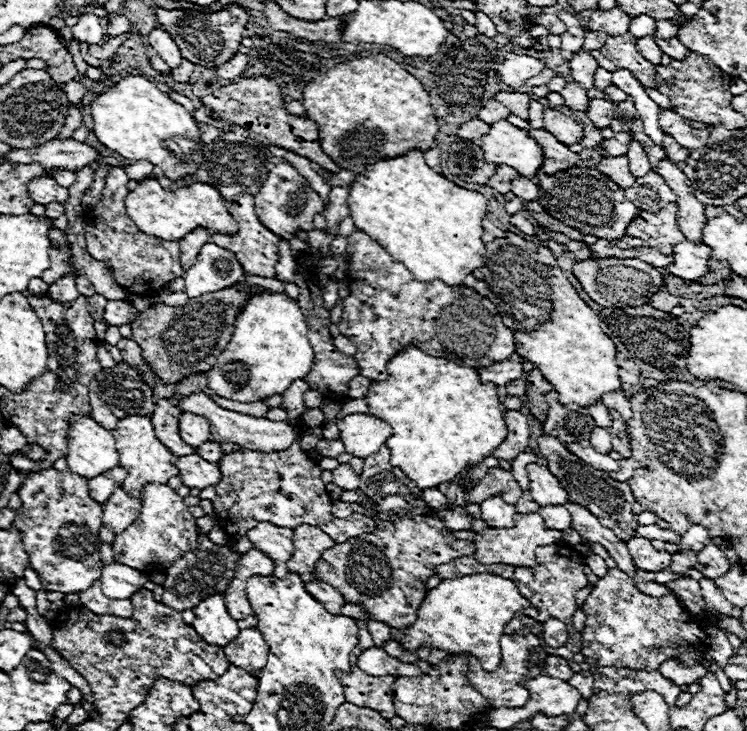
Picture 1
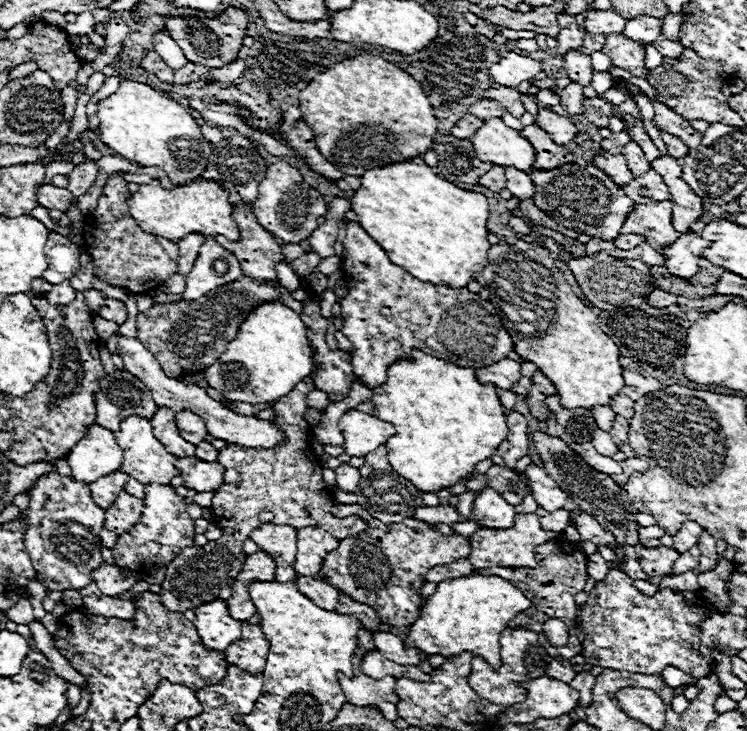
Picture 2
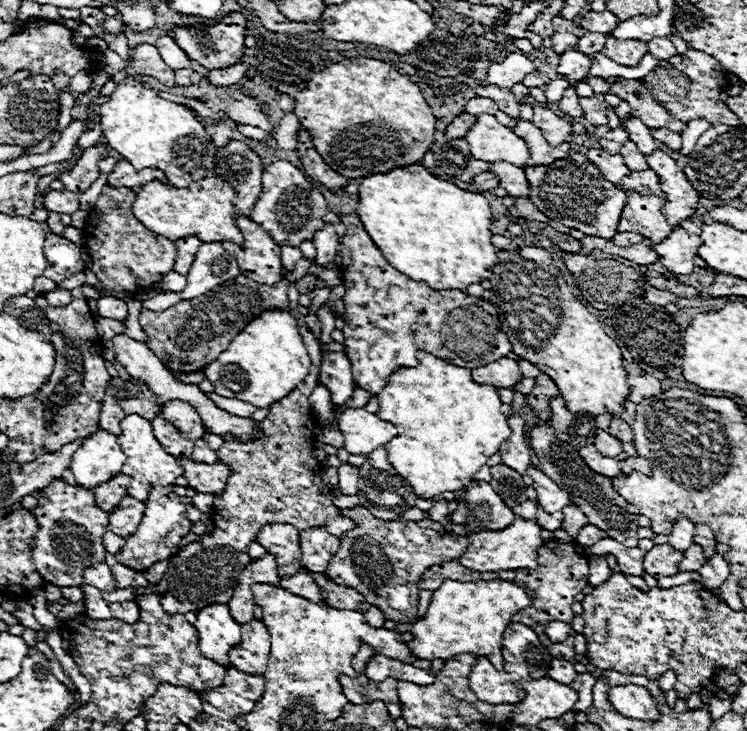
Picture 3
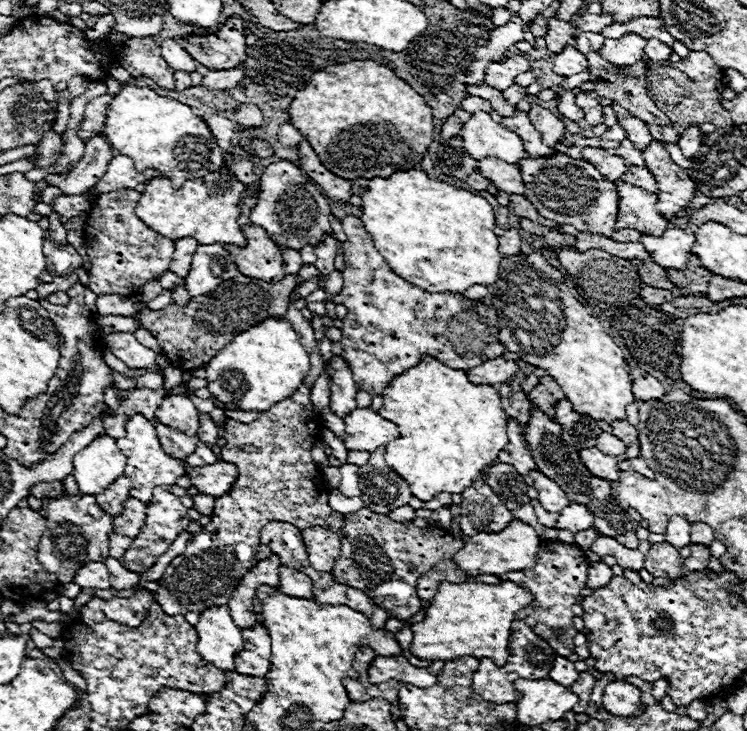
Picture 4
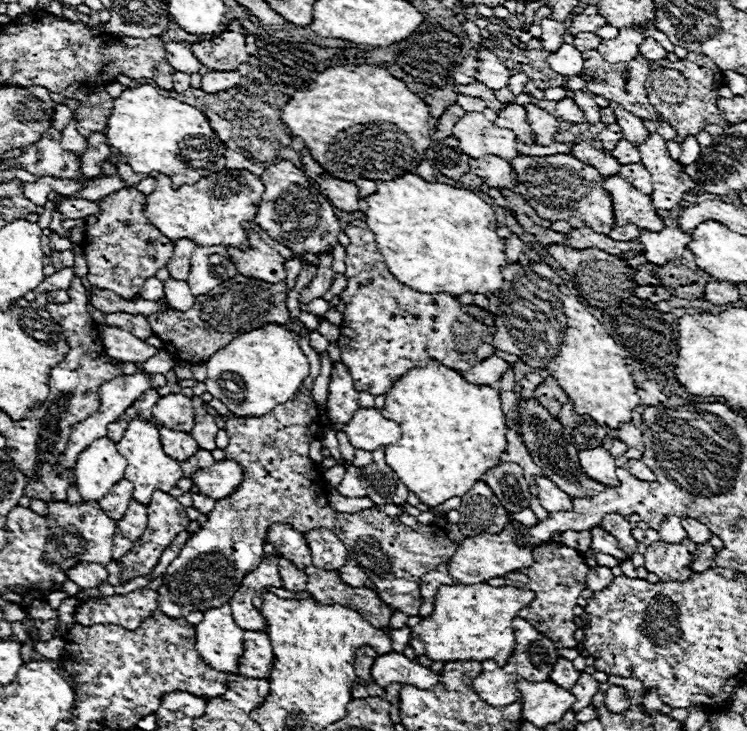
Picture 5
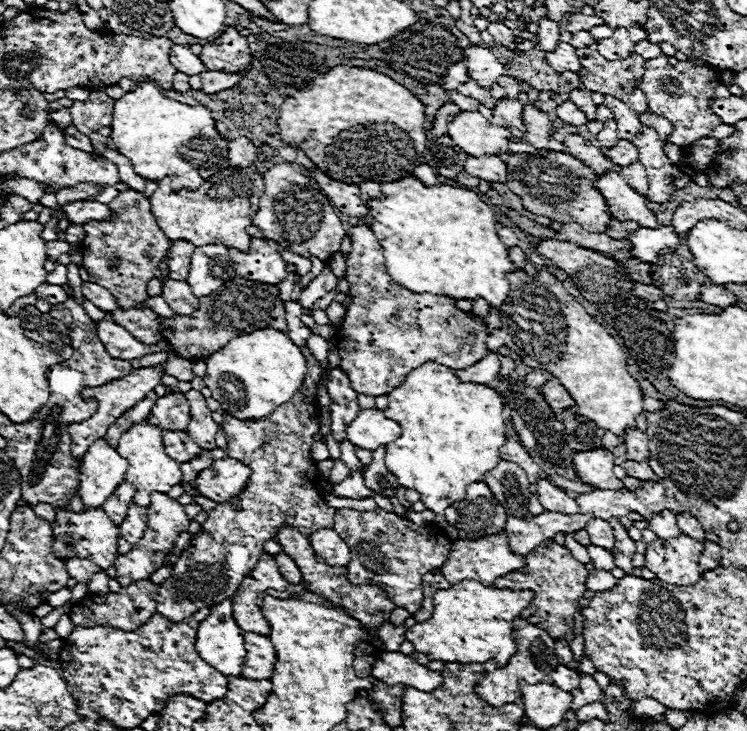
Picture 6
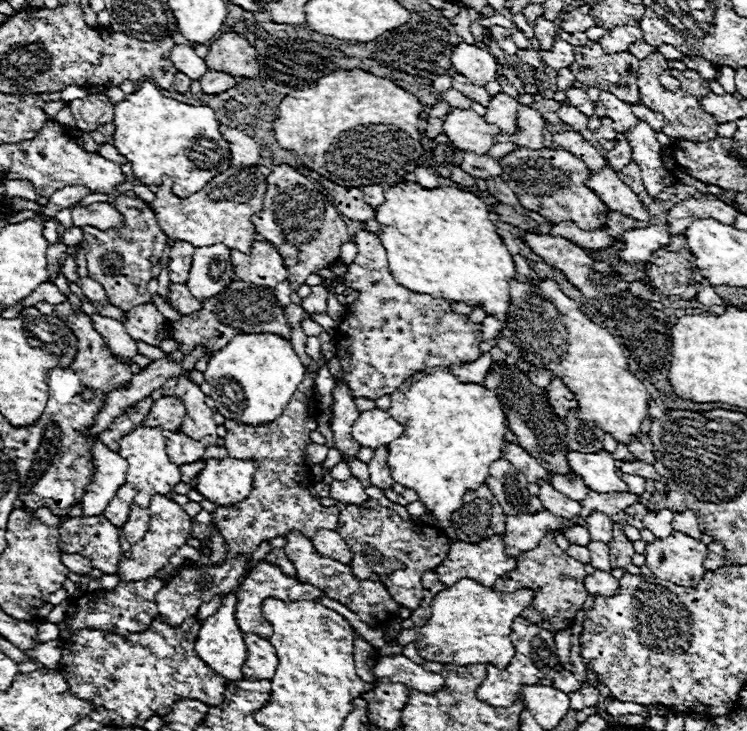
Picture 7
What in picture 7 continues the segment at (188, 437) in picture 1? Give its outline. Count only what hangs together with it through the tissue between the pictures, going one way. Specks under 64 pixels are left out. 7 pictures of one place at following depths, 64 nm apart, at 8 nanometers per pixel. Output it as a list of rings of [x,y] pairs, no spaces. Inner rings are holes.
[[[162,396],[150,408],[150,414],[142,422],[144,426],[160,426],[164,430],[178,430],[184,422],[186,406],[176,396]]]

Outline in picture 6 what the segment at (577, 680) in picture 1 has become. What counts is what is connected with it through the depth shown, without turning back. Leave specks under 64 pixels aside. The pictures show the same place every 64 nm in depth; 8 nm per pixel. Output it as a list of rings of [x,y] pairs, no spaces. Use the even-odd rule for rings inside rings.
[[[582,674],[582,682],[580,682],[580,686],[576,690],[572,690],[572,696],[574,696],[572,710],[576,712],[578,708],[582,708],[586,704],[598,702],[600,696],[602,696],[602,690],[600,690],[600,686],[596,684],[596,680],[590,674]]]

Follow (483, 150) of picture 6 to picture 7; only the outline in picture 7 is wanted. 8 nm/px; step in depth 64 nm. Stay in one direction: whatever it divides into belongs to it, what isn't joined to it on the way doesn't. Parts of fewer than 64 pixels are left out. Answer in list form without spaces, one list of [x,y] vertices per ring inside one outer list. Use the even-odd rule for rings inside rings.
[[[454,108],[444,120],[444,134],[452,144],[456,144],[456,148],[482,156],[496,144],[500,128],[496,124],[488,124],[474,110]]]

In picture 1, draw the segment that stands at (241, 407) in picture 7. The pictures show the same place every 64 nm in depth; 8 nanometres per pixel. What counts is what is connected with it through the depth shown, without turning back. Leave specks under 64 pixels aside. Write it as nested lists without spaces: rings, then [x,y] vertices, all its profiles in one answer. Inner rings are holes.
[[[278,292],[252,294],[236,316],[234,334],[218,358],[216,370],[206,374],[208,386],[214,394],[236,402],[256,402],[266,396],[282,394],[292,380],[302,378],[312,368],[314,350],[308,342],[308,332],[298,300]]]

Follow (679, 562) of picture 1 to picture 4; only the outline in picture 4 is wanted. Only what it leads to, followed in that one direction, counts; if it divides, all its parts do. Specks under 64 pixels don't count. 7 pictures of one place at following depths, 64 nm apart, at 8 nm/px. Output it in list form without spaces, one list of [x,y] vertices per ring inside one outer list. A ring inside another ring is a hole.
[[[692,544],[690,546],[690,556],[684,560],[684,570],[694,572],[694,570],[704,570],[710,560],[710,550],[702,544]]]

